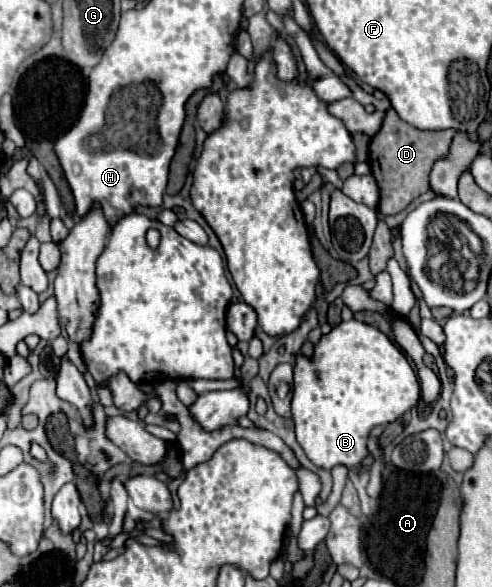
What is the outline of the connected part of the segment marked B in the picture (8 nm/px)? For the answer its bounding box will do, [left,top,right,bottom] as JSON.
[291,320,421,472]

